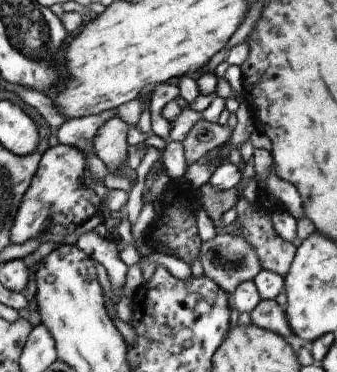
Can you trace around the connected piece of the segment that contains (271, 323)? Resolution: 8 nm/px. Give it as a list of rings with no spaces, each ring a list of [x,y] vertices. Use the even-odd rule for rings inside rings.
[[[261,299],[250,313],[250,321],[263,329],[271,330],[283,337],[292,333],[284,307],[277,304],[276,300]]]

